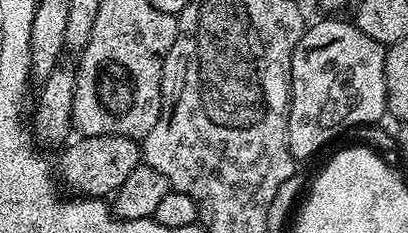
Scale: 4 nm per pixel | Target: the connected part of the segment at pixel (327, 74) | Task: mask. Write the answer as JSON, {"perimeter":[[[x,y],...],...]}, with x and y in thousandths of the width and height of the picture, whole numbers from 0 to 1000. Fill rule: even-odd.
{"perimeter":[[[799,69],[792,94],[752,107],[716,223],[711,279],[711,494],[706,498],[706,635],[723,687],[760,678],[797,609],[809,609],[836,558],[855,562],[870,541],[926,532],[939,519],[946,468],[946,270],[949,202],[892,155],[865,90],[826,94],[826,73]]]}

